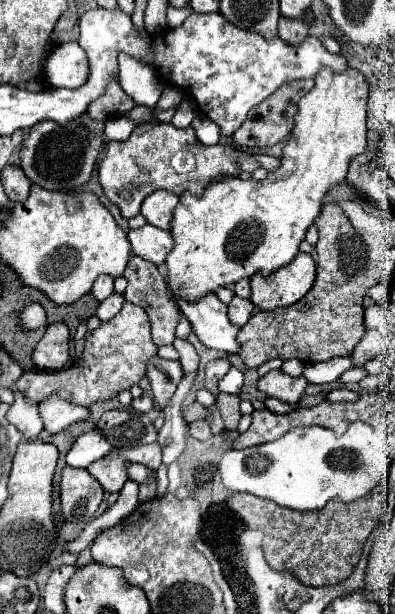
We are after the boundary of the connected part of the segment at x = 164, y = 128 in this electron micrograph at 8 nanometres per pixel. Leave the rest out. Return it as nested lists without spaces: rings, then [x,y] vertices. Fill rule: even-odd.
[[[149,122],[139,124],[131,132],[131,136],[125,142],[109,142],[105,148],[105,156],[99,164],[99,182],[105,190],[105,196],[109,196],[111,202],[115,202],[121,208],[121,214],[125,218],[133,218],[139,214],[141,204],[145,196],[153,190],[169,190],[177,196],[183,196],[185,192],[193,192],[195,196],[201,196],[201,192],[211,184],[213,180],[221,176],[239,176],[241,172],[253,172],[257,168],[267,168],[269,172],[279,166],[279,158],[261,154],[259,158],[235,150],[233,146],[203,146],[197,142],[193,128],[175,128],[173,124],[163,122]],[[143,166],[147,168],[147,174],[143,174]],[[143,180],[143,184],[139,184]]]

